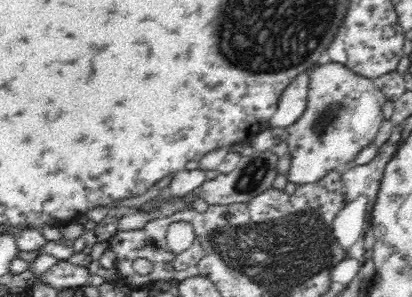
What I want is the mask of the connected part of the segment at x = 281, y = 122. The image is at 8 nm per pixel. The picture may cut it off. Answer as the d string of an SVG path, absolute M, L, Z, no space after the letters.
M308 72L298 74L290 82L290 86L280 96L280 102L278 102L278 108L276 108L274 116L269 120L271 128L281 126L286 129L288 126L298 122L298 118L306 110L309 84L310 77L308 77Z

